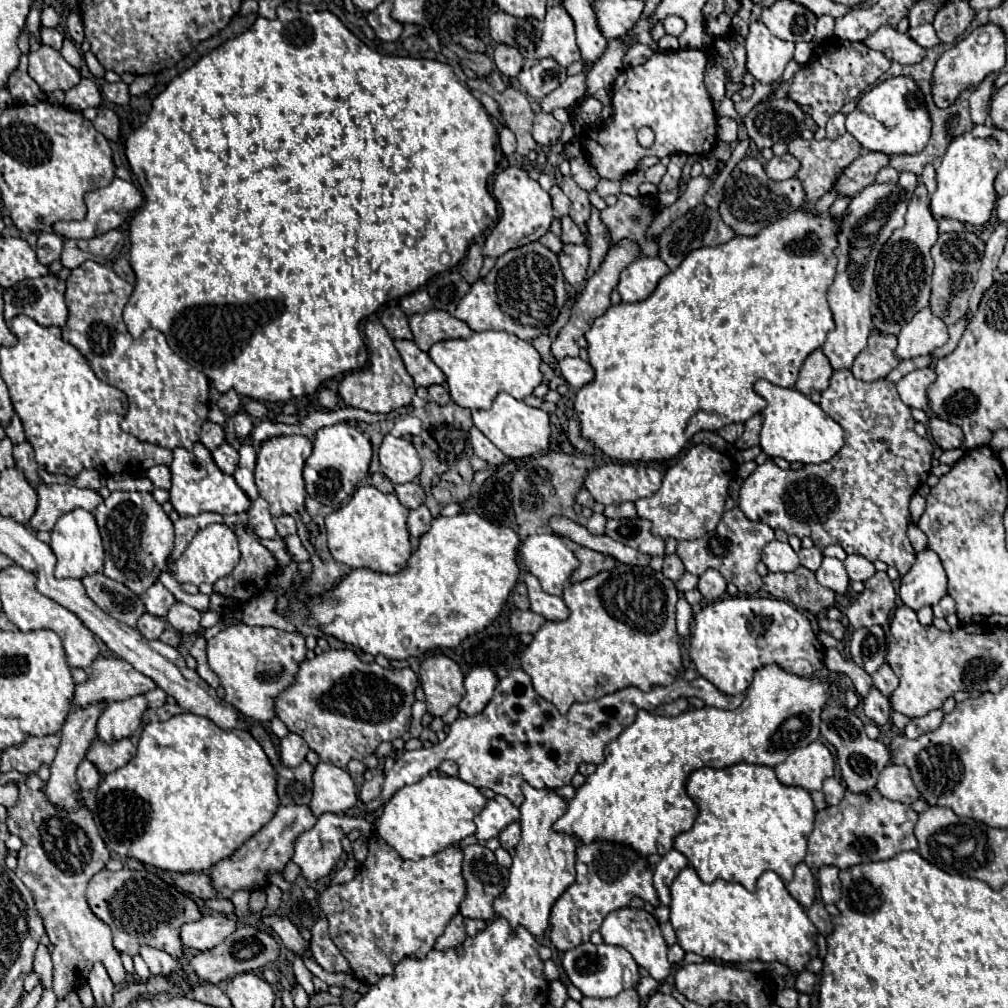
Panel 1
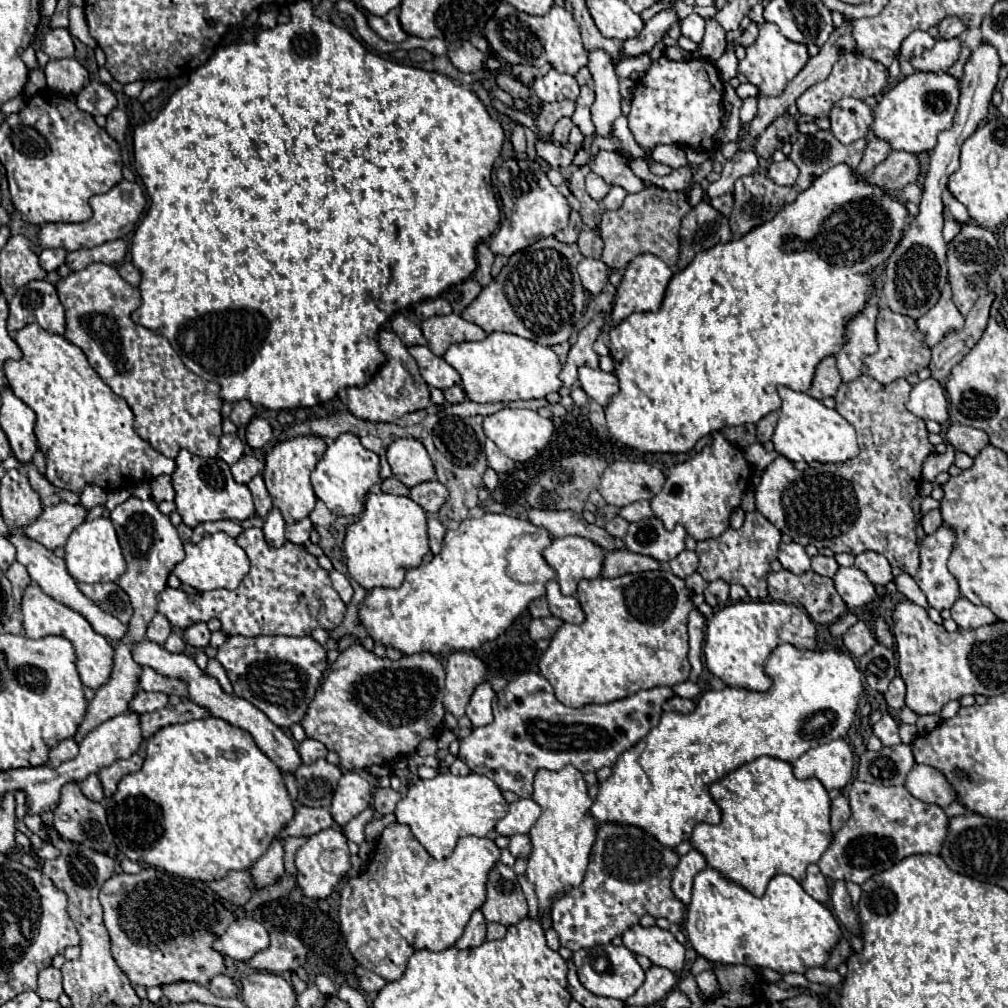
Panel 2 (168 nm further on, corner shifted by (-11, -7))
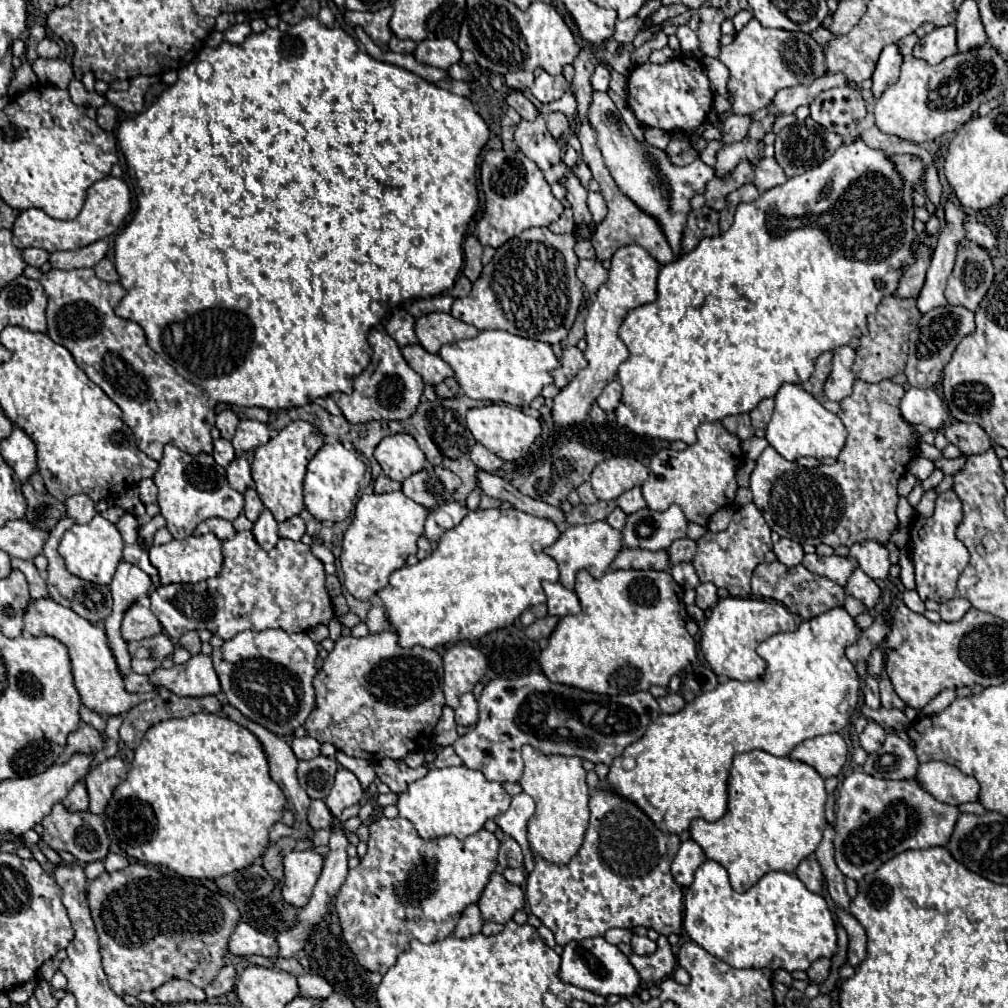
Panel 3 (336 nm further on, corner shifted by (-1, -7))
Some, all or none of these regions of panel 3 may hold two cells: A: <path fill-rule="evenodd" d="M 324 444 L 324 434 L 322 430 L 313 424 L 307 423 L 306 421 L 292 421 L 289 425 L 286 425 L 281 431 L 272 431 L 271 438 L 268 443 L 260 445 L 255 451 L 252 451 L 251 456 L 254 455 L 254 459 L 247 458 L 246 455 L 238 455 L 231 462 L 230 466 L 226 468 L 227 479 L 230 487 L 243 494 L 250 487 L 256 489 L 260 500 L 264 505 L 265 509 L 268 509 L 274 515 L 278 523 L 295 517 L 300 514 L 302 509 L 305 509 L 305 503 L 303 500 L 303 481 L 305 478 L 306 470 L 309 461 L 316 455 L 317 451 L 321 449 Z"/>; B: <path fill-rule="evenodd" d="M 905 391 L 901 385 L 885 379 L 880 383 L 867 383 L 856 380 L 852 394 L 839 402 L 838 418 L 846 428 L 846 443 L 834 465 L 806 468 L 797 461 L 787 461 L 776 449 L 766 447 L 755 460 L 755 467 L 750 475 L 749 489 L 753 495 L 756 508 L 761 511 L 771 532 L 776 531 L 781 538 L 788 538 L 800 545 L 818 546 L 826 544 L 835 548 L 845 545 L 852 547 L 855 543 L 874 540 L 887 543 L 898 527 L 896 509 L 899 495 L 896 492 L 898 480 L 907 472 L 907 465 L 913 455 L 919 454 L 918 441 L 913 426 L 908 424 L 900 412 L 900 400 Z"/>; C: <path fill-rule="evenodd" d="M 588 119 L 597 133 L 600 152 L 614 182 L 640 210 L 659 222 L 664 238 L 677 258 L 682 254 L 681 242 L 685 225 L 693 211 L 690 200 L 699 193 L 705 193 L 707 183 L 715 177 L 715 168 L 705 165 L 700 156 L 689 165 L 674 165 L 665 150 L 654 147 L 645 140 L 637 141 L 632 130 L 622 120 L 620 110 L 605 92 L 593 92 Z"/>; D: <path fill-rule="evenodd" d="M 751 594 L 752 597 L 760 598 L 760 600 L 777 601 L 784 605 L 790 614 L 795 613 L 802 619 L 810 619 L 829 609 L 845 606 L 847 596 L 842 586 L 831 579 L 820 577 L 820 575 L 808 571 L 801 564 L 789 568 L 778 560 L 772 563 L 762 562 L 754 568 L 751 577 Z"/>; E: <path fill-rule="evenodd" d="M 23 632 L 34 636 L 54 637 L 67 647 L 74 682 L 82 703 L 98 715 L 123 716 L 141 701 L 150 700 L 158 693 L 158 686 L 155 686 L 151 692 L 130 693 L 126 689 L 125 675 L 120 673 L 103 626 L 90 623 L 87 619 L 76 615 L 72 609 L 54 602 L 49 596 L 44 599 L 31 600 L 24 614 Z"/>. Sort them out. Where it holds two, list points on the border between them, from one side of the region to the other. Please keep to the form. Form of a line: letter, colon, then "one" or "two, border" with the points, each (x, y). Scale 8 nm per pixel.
A: two, border (250, 459), (250, 473), (253, 486)
B: one
C: one
D: one
E: one

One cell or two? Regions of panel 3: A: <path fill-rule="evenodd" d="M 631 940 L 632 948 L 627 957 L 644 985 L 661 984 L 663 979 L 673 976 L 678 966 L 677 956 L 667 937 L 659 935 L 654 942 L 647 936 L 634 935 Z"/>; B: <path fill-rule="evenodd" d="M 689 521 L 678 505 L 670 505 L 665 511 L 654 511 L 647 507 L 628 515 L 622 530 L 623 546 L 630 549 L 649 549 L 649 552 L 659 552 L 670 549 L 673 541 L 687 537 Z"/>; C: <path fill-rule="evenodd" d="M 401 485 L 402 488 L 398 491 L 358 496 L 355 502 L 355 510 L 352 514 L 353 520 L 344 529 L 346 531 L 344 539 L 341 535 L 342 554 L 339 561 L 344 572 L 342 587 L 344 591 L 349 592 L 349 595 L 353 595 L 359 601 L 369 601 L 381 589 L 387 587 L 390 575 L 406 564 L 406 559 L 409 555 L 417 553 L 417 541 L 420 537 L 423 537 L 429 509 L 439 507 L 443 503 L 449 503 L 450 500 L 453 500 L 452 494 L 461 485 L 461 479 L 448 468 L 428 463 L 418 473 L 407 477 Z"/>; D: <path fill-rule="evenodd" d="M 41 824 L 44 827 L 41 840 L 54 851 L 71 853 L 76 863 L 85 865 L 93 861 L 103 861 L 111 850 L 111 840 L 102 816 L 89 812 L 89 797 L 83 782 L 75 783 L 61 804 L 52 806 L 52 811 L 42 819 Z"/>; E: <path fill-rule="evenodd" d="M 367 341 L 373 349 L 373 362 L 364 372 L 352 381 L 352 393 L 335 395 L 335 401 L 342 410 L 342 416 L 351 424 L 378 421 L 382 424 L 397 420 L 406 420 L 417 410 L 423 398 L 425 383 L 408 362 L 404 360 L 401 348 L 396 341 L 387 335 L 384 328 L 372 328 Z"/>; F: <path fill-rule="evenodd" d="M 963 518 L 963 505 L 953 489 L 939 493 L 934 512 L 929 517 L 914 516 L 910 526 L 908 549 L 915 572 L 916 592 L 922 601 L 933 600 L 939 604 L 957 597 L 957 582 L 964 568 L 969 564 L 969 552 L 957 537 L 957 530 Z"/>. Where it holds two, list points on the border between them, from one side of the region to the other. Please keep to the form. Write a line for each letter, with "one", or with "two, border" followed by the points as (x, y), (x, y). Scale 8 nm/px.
A: two, border (656, 942), (656, 948), (650, 954), (638, 954), (631, 950)
B: one
C: two, border (400, 490), (409, 498), (419, 502), (428, 509)
D: two, border (60, 804), (72, 811), (88, 811)
E: one
F: one

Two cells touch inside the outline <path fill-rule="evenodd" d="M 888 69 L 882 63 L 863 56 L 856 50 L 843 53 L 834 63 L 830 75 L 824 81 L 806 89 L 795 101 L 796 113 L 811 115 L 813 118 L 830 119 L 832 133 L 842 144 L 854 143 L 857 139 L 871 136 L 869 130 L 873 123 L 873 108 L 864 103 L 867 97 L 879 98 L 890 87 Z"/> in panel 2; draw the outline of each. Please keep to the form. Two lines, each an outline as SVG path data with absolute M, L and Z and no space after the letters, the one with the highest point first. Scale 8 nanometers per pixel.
M856 50L850 53L843 53L841 57L834 63L830 75L824 81L815 83L809 89L806 89L798 100L795 101L796 113L802 115L811 115L813 118L828 119L832 112L832 107L846 97L864 100L867 97L879 98L885 90L890 87L888 69L882 63L863 56Z
M846 97L832 107L829 119L834 137L848 145L871 136L869 128L873 123L873 108L861 99Z

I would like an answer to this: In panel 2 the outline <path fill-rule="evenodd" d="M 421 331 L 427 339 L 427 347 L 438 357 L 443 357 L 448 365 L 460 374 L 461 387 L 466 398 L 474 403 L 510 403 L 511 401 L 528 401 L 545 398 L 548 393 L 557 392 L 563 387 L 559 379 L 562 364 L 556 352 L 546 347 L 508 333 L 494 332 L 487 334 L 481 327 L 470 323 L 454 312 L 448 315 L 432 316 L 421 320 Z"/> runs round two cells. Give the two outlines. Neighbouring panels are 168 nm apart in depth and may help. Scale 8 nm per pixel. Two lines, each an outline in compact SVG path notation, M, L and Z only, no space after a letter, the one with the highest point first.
M454 312L421 320L421 331L427 339L427 347L438 357L443 357L450 345L466 341L482 341L487 333Z
M494 332L482 341L450 345L443 358L460 374L461 387L468 400L481 404L510 403L545 398L563 387L559 379L563 365L552 350L518 335Z

